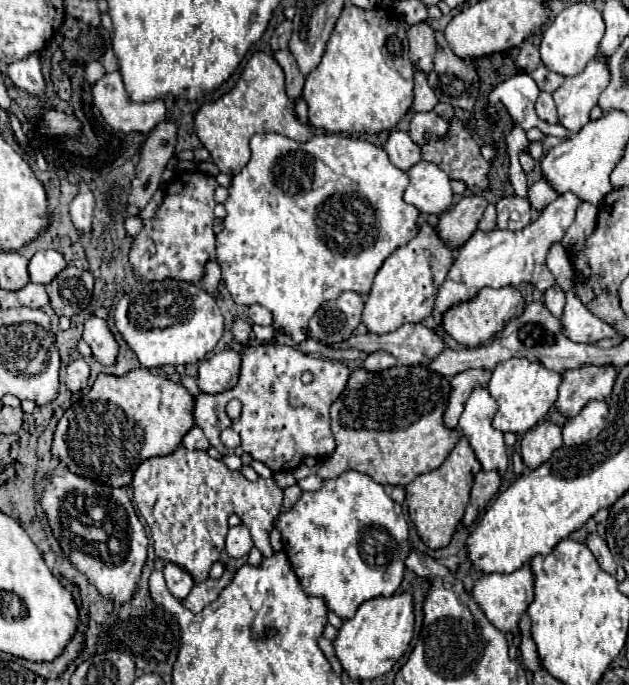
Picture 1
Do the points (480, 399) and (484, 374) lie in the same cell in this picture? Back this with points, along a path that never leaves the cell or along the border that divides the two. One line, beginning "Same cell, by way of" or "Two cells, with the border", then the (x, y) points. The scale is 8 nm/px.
Two cells, with the border (457, 428), (466, 401), (468, 400), (468, 397), (472, 394), (472, 391), (474, 391), (474, 389), (477, 388), (487, 388)

